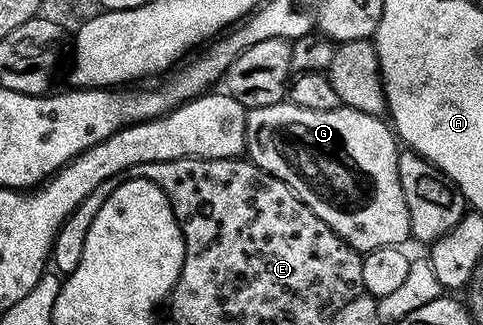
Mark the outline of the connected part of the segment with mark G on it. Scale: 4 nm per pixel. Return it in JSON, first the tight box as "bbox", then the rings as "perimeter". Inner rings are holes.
{"bbox":[246,99,412,255],"perimeter":[[[285,99],[274,103],[272,106],[262,106],[257,109],[249,109],[246,113],[246,157],[247,160],[256,163],[261,159],[260,153],[268,153],[268,157],[272,160],[270,169],[275,176],[281,181],[285,181],[293,191],[298,195],[298,199],[302,199],[302,203],[306,203],[306,207],[310,207],[310,211],[314,215],[318,215],[325,223],[329,230],[332,229],[345,241],[349,246],[349,250],[355,251],[361,255],[374,251],[378,247],[386,247],[387,245],[405,244],[404,240],[412,237],[412,224],[410,223],[410,211],[406,207],[406,199],[402,195],[402,183],[398,175],[398,159],[400,158],[402,149],[398,144],[397,134],[394,132],[393,126],[387,120],[381,119],[377,114],[367,113],[366,111],[358,111],[351,109],[350,106],[343,103],[337,104],[334,109],[311,109],[310,107],[302,107],[291,99]]]}

